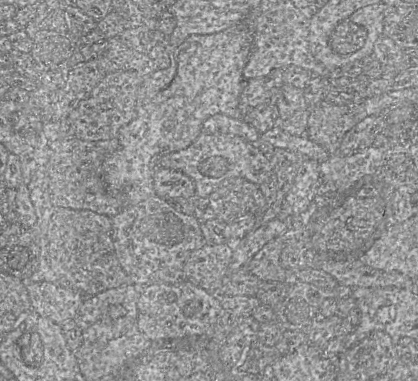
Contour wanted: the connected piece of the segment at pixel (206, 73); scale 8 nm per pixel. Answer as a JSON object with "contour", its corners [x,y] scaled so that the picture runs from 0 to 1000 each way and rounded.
{"contour":[[[584,63],[512,89],[457,92],[416,129],[404,129],[409,165],[402,178],[368,184],[340,205],[325,265],[325,307],[285,341],[285,388],[256,402],[244,430],[256,501],[287,520],[294,549],[373,514],[366,478],[380,420],[400,404],[452,386],[481,352],[486,323],[502,304],[536,299],[584,315],[572,289],[572,265],[591,213],[581,202],[581,181],[593,160],[600,121],[603,97]]]}

